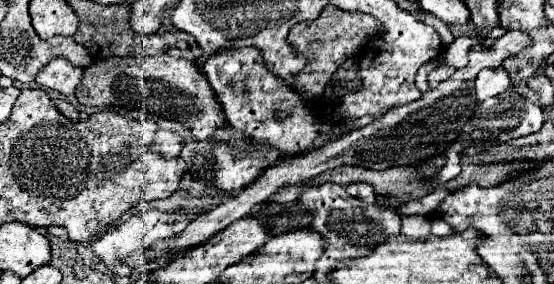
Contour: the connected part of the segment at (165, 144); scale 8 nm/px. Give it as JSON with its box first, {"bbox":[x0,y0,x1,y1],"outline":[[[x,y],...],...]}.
{"bbox":[152,130,182,158],"outline":[[[158,130],[154,134],[154,140],[152,140],[152,148],[162,154],[164,158],[178,158],[180,150],[182,150],[182,136],[176,134],[176,132],[170,132],[170,130]]]}

